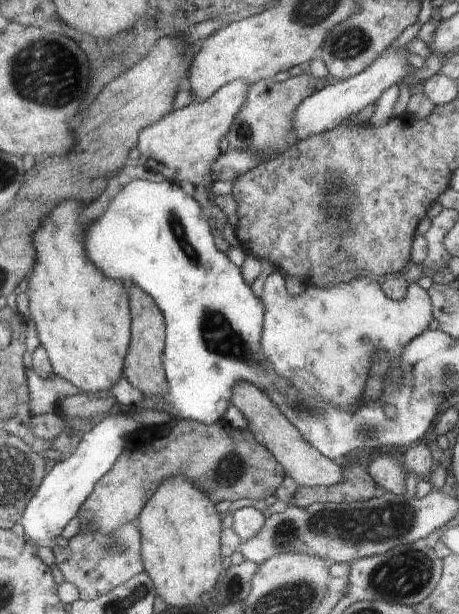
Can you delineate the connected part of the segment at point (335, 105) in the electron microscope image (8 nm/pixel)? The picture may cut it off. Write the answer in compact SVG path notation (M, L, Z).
M389 47L379 58L375 58L375 62L371 62L369 68L365 68L363 72L359 72L359 74L344 81L330 82L328 86L318 91L315 90L311 96L304 98L291 118L296 142L305 140L309 136L317 136L326 130L333 130L366 106L374 106L387 88L391 88L404 75L409 74L411 68L407 64L407 53L405 47L401 50L393 50Z

